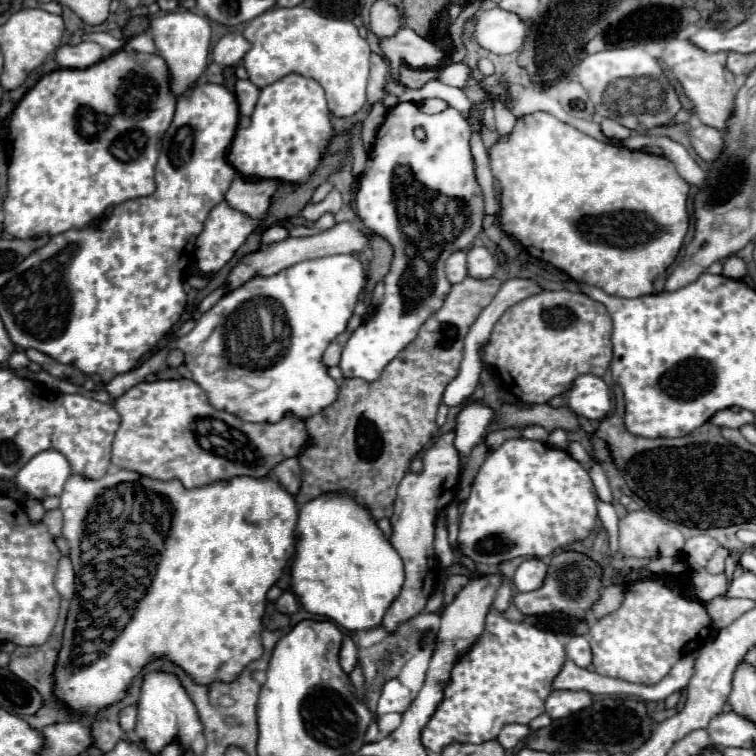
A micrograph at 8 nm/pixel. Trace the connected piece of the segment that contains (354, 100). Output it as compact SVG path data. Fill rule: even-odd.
M274 7L252 19L242 29L250 51L244 55L244 69L256 87L272 85L288 73L318 81L326 93L330 111L336 117L352 117L366 103L366 81L370 69L370 47L347 19L322 17L308 7Z

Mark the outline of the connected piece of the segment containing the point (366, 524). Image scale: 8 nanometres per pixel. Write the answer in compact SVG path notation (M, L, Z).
M346 491L324 493L300 507L296 531L296 557L290 567L290 577L292 591L294 595L298 595L298 601L302 603L304 611L330 619L348 633L374 631L382 627L384 613L400 595L404 583L404 565L388 537L376 525L376 519L370 515L370 509L360 505Z

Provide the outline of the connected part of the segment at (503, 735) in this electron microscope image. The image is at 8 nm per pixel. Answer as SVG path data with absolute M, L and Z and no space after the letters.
M504 725L498 735L498 741L504 749L514 749L522 739L528 737L528 733L528 725Z

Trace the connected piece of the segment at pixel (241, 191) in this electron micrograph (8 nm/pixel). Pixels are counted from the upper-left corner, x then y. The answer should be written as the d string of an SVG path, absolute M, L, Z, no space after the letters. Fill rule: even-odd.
M236 177L230 189L224 195L224 201L230 203L236 211L242 211L250 219L266 217L270 199L276 191L276 181L248 181L244 177Z

